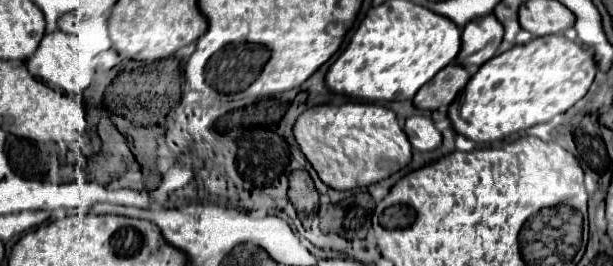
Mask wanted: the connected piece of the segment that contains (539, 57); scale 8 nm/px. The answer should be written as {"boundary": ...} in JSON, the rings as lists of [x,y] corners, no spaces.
{"boundary":[[[563,34],[533,38],[529,44],[519,44],[485,62],[449,106],[449,118],[459,134],[477,144],[503,140],[513,132],[567,112],[589,92],[595,74],[595,56],[581,44],[567,40]]]}

